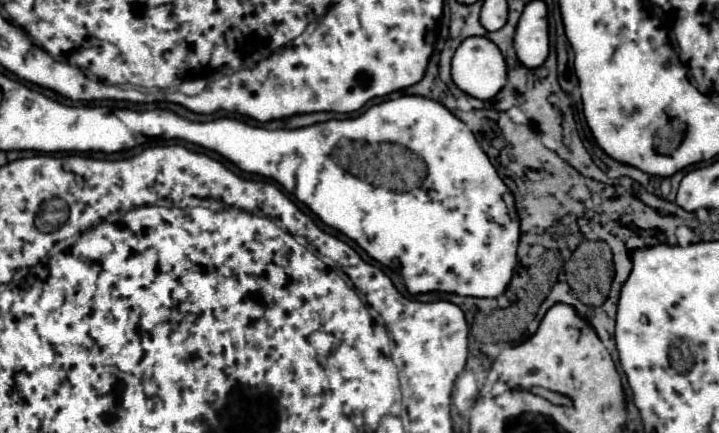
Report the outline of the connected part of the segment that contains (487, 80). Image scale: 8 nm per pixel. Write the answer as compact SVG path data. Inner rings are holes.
M484 36L466 38L458 46L458 50L454 52L452 80L462 92L466 92L466 94L470 94L470 96L474 96L478 100L494 98L502 90L502 86L506 84L506 62L504 62L498 46L492 40L484 38Z

